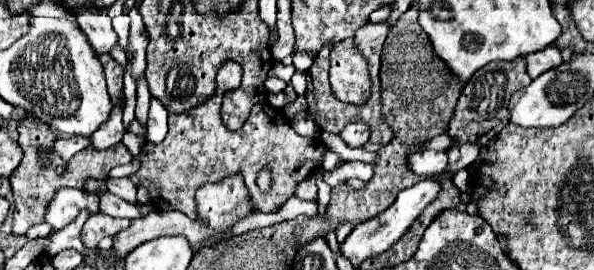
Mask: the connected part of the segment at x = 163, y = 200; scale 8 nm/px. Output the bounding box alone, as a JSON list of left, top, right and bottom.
[130,61,324,215]

